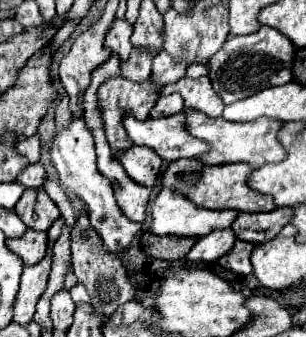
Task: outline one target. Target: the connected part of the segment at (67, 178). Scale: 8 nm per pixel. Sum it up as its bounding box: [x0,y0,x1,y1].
[50,117,140,251]

